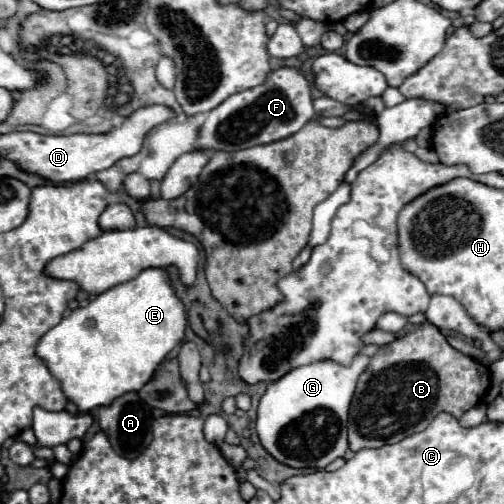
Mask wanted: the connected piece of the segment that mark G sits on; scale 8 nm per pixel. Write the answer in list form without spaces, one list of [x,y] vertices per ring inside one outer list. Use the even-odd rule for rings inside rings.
[[[357,354],[349,366],[321,360],[293,368],[267,386],[257,408],[257,434],[263,448],[281,464],[293,468],[325,468],[343,456],[347,444],[347,416],[357,378],[369,364],[369,356]]]

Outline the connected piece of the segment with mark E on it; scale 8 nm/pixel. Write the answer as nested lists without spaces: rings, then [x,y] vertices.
[[[165,268],[143,270],[137,278],[125,284],[117,284],[99,294],[85,308],[73,310],[57,326],[53,326],[37,344],[37,356],[45,360],[51,374],[61,382],[65,396],[77,404],[81,412],[89,412],[97,406],[109,406],[115,398],[127,392],[139,392],[149,378],[153,378],[157,366],[165,356],[185,338],[187,310],[179,300],[175,288],[169,282]]]

